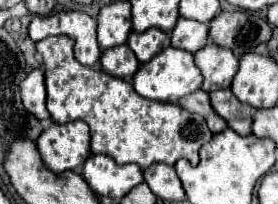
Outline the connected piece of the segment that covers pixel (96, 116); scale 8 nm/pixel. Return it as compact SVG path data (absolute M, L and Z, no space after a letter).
M66 35L36 43L46 79L46 107L54 123L68 123L74 119L86 121L92 133L92 153L110 155L118 165L136 163L140 169L146 169L152 163L174 165L182 157L198 165L198 151L212 137L200 115L180 105L144 99L134 91L130 81L80 65L74 59L72 45L74 41Z

